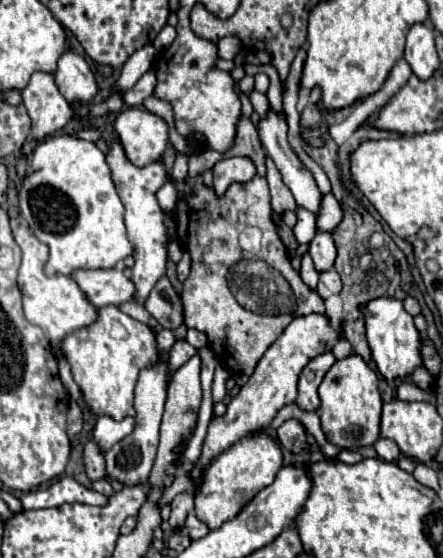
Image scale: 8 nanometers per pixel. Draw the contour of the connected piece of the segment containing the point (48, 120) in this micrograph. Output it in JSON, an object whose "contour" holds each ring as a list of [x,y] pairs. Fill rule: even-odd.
{"contour":[[[33,73],[29,85],[21,91],[21,97],[29,117],[33,119],[31,137],[35,139],[43,139],[49,133],[63,129],[73,115],[69,101],[59,93],[51,73]]]}

